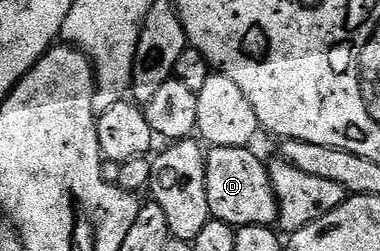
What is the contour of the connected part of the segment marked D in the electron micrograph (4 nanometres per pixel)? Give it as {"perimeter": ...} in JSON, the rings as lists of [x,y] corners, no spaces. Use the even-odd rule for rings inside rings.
{"perimeter":[[[213,147],[206,153],[208,207],[213,220],[235,227],[273,226],[277,222],[278,200],[270,182],[270,170],[267,162],[262,162],[252,150],[250,147]]]}

